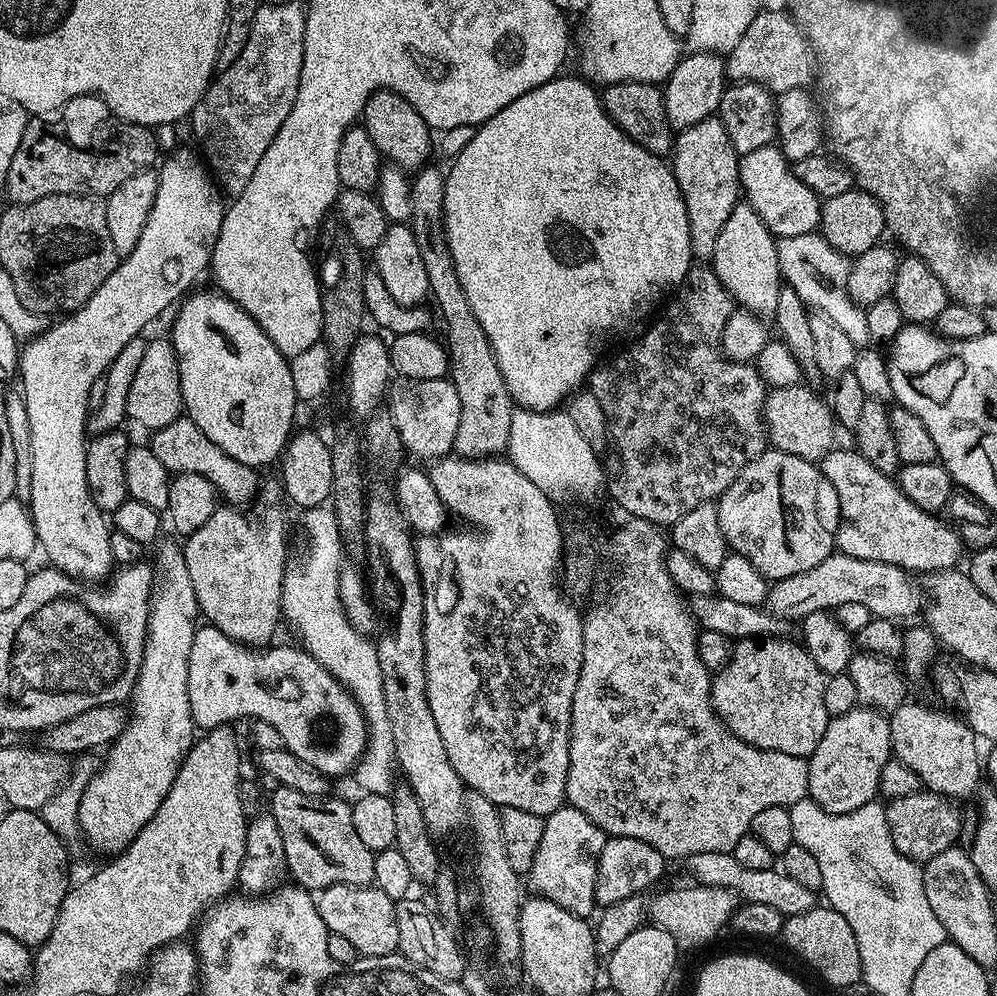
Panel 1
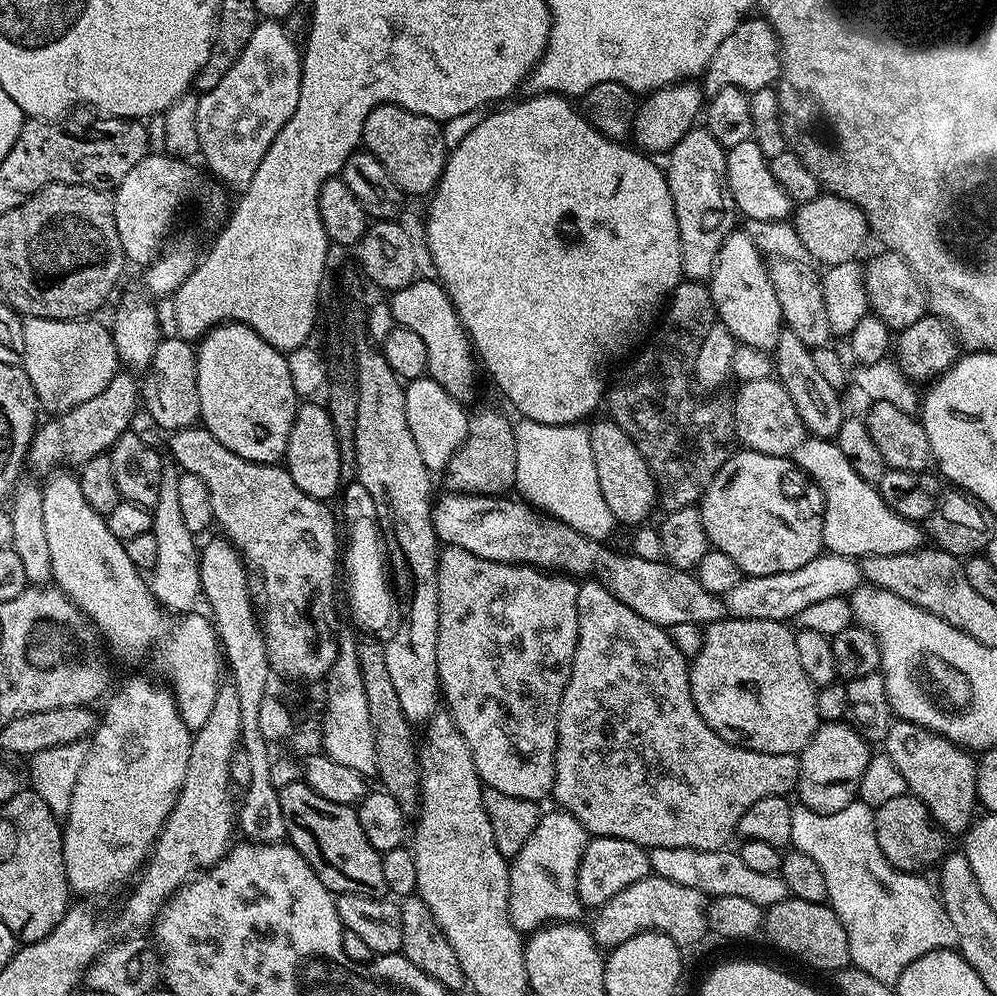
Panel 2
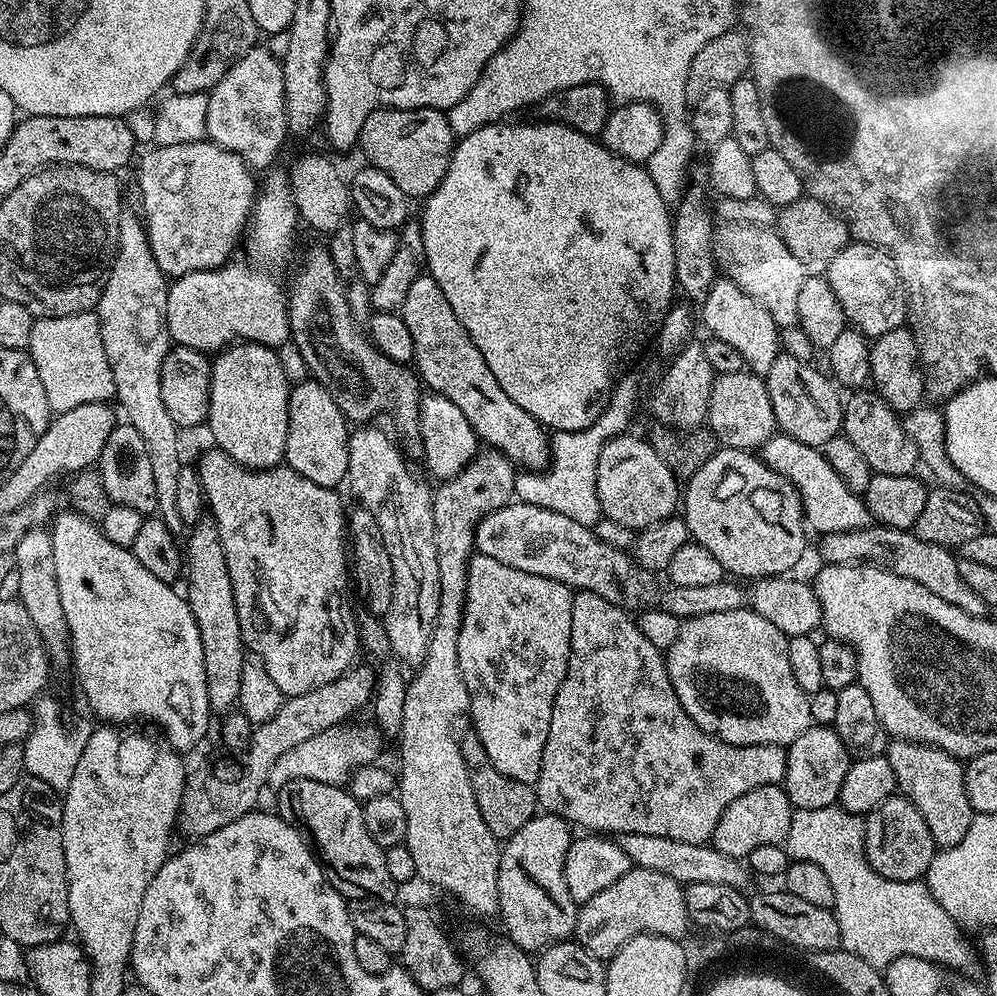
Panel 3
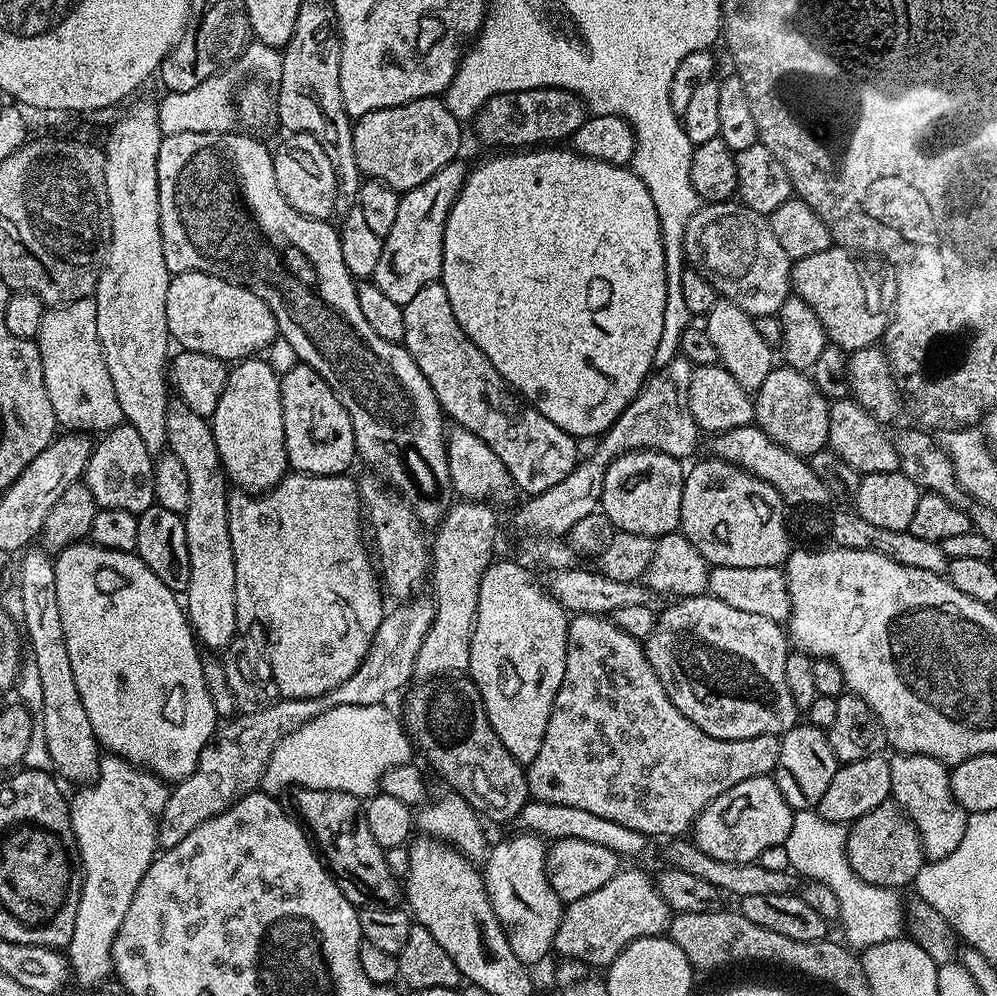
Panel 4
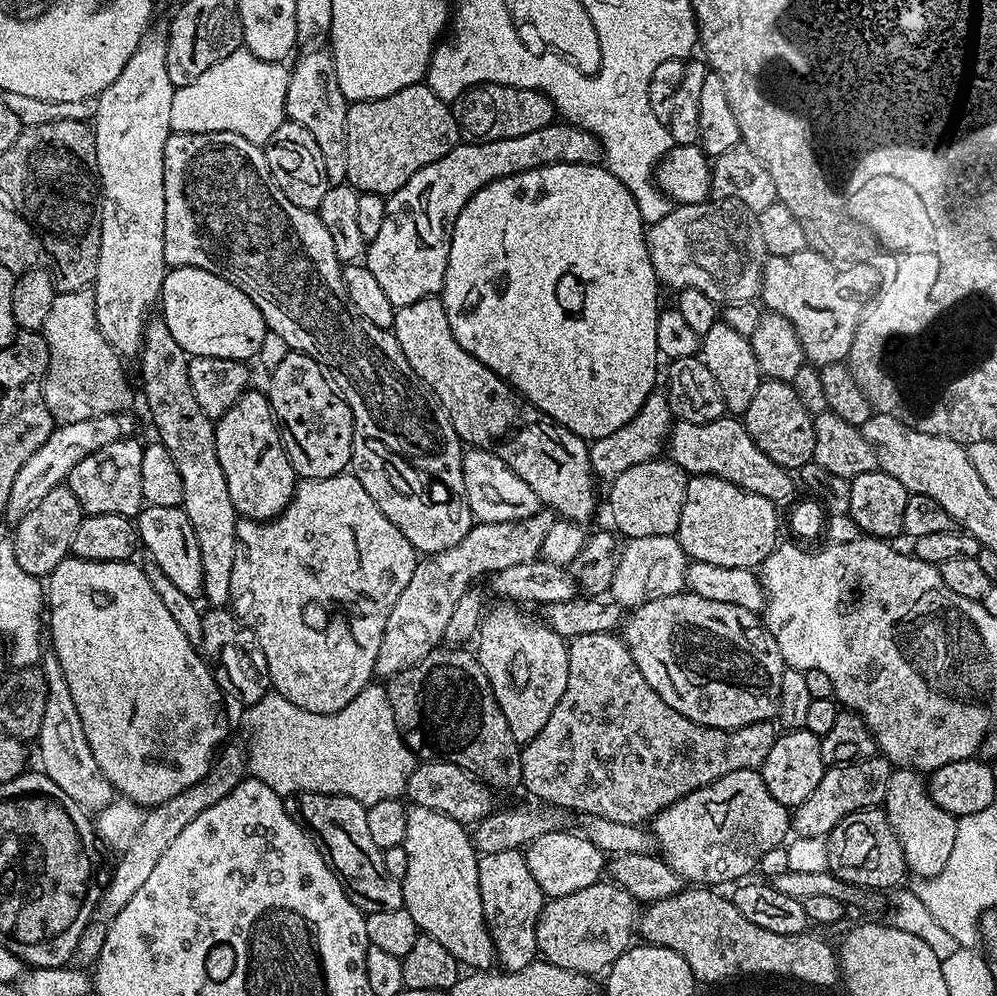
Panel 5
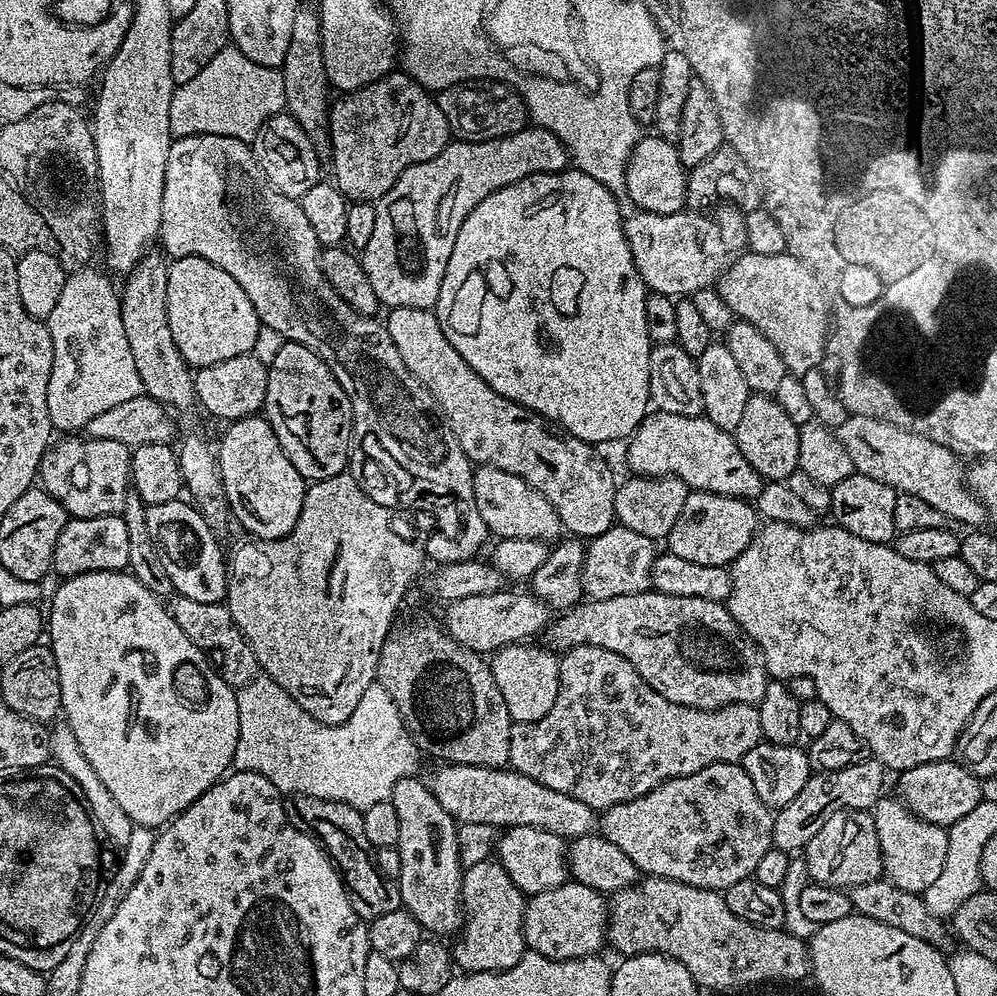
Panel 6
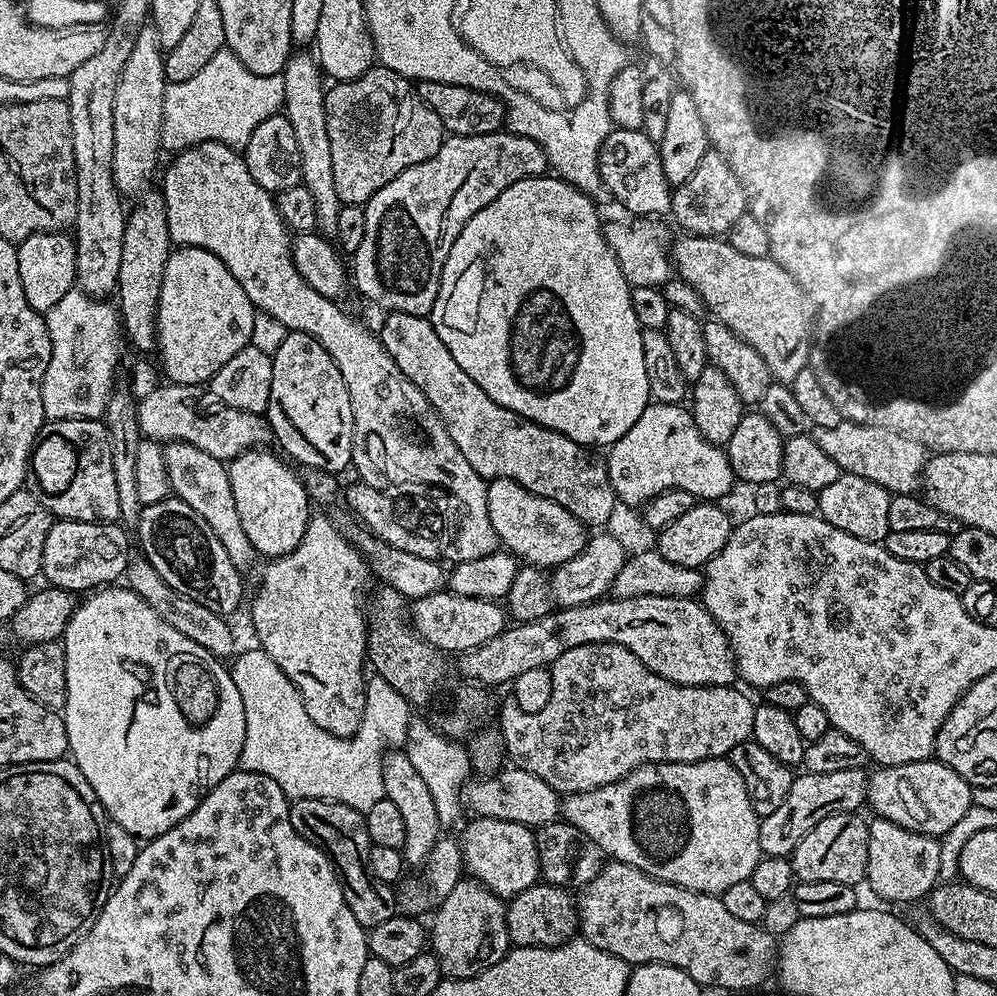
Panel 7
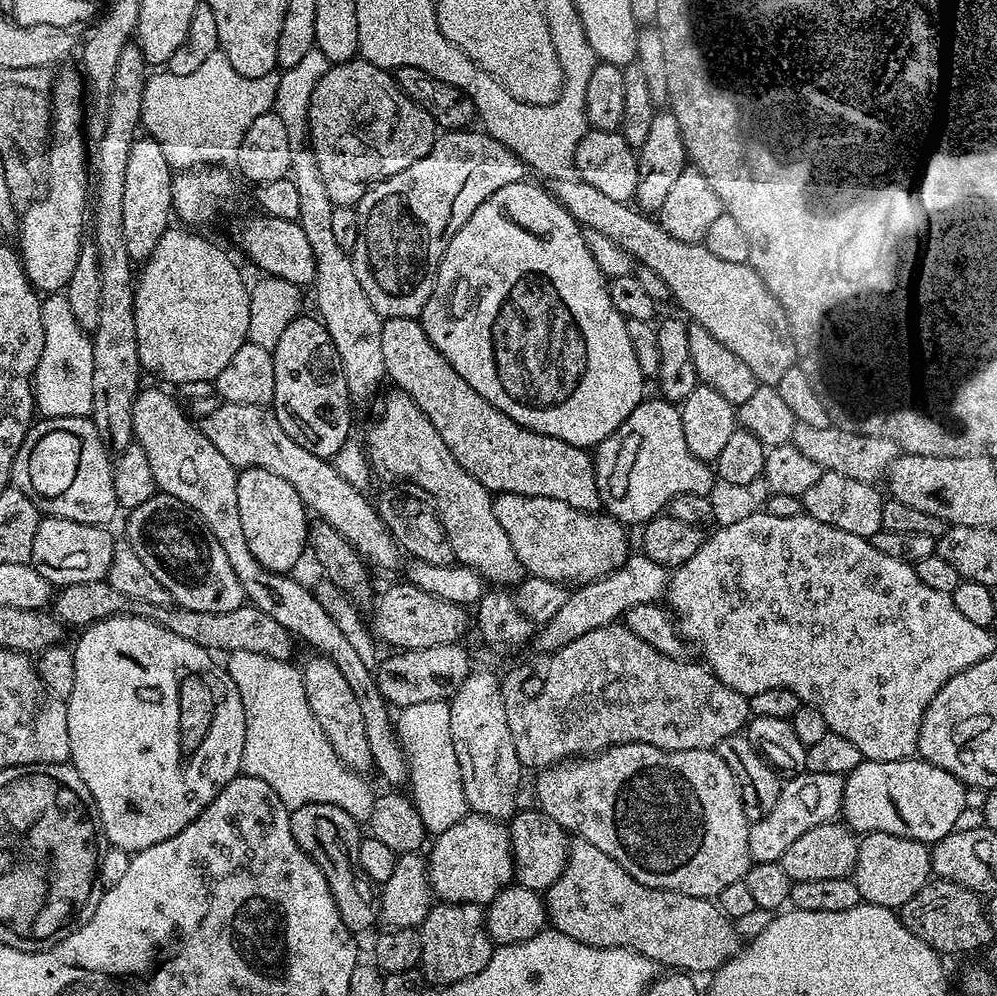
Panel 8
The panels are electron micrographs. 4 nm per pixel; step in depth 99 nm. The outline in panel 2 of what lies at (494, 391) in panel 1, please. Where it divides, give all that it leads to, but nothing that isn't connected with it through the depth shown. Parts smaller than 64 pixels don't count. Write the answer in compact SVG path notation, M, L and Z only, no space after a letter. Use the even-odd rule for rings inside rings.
M480 408L468 418L468 433L458 450L445 466L442 479L449 493L465 496L500 496L515 482L516 429L500 412L492 408Z

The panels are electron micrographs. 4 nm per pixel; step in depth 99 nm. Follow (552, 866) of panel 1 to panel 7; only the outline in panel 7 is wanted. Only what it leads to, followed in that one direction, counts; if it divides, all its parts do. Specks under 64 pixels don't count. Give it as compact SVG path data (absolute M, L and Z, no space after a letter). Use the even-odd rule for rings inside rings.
M461 878L454 890L435 905L432 918L430 951L438 958L440 971L449 980L474 978L482 970L490 970L490 966L502 962L510 950L505 901L474 879Z

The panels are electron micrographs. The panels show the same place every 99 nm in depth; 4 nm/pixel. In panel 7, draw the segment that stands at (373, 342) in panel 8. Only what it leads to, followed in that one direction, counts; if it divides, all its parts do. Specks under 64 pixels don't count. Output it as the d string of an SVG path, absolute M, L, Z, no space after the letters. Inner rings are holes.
M298 50L292 53L283 70L283 113L293 127L296 153L300 155L300 183L310 190L314 198L316 227L325 237L335 237L338 226L338 210L341 203L334 190L334 161L330 150L330 138L326 129L326 84L319 63L311 53Z

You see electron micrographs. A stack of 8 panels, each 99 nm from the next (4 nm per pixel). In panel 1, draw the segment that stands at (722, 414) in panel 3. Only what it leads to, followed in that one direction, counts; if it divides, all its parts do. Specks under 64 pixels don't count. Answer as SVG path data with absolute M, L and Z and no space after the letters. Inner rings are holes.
M799 383L785 388L774 388L767 393L764 401L764 422L768 429L768 443L777 452L819 462L837 443L838 425L829 401L804 387L808 386Z

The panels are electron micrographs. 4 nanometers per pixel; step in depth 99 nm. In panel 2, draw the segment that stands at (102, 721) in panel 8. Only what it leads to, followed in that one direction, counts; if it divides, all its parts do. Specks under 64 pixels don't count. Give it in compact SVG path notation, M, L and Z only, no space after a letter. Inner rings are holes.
M75 475L55 476L51 477L53 480L49 484L43 485L42 498L42 515L46 522L46 538L50 545L50 566L55 587L66 593L95 624L96 631L100 633L113 657L116 655L124 660L140 660L147 652L152 652L157 666L164 671L163 679L172 697L176 699L182 722L186 722L186 726L193 730L201 728L210 715L210 709L214 707L214 698L222 683L220 671L225 671L226 668L216 625L203 611L200 613L200 610L176 615L163 608L154 598L149 581L140 577L143 576L141 569L130 562L130 554L126 554L124 549L125 541L114 538L104 517L96 513L94 506L90 506L86 498L82 498L79 479Z

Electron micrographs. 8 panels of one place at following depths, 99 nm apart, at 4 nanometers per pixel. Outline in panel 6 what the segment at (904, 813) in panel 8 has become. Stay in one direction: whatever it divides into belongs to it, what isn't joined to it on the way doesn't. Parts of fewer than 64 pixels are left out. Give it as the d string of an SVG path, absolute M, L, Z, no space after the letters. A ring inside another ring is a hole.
M952 758L907 768L906 771L899 773L898 780L899 799L904 801L915 816L931 824L951 826L958 822L958 818L966 818L966 814L970 814L970 810L974 810L974 806L978 806L981 801L981 781L963 764Z

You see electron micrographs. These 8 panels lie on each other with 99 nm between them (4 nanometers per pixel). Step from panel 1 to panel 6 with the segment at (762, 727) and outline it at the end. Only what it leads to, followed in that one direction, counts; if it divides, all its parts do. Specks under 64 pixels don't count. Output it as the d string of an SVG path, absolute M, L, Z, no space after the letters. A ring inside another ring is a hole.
M649 590L622 594L618 598L585 599L573 608L563 609L544 629L542 640L557 654L569 652L574 646L583 644L614 650L614 654L622 654L622 658L626 658L626 662L630 662L630 666L634 666L640 677L658 690L662 698L702 710L714 710L731 704L759 705L770 679L760 647L748 638L738 622L734 622L724 604L710 602L706 598L678 598L678 594Z

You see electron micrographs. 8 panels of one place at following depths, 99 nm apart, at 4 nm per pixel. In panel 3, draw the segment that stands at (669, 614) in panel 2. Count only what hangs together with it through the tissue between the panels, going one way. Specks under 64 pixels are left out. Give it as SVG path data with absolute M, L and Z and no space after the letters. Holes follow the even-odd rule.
M513 502L504 508L499 508L490 514L486 514L486 518L482 518L476 527L475 551L481 556L489 556L490 558L494 558L494 562L502 562L502 566L510 566L514 570L526 570L526 574L538 574L542 578L550 578L554 582L562 582L567 588L571 588L573 590L593 592L602 598L606 598L606 602L617 604L619 608L625 610L633 610L632 608L636 607L636 609L639 609L641 607L639 604L643 602L644 595L648 592L648 580L650 580L649 573L645 572L644 569L636 563L635 559L633 559L633 557L625 551L625 549L615 548L614 546L606 546L606 542L602 538L598 538L595 531L593 531L591 527L580 525L579 522L573 520L573 518L566 518L563 514L555 513L554 510L543 509L541 506Z

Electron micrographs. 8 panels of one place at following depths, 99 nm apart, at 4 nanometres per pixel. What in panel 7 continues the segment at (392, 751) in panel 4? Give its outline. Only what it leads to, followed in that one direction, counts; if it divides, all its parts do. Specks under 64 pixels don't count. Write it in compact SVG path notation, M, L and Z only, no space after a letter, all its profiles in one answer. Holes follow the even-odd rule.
M253 646L249 652L242 652L231 661L233 664L230 664L234 686L238 686L238 694L242 694L242 706L246 710L246 742L240 755L239 767L245 772L257 772L266 774L266 778L274 778L274 782L282 786L289 801L333 800L365 813L370 810L370 806L375 806L384 799L382 786L384 753L389 746L400 746L405 743L410 721L408 714L410 705L407 698L398 694L394 686L384 684L382 688L384 708L369 707L358 730L351 737L335 736L322 730L322 726L318 726L318 722L314 722L314 718L306 714L306 706L298 690L292 685L290 678L282 674L274 658L267 656L263 648Z

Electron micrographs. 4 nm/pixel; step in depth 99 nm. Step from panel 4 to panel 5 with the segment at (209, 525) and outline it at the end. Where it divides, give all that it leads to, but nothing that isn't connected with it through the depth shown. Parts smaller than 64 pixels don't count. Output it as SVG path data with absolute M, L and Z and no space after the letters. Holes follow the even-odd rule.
M162 318L149 319L148 325L144 328L144 346L140 350L138 363L140 363L140 376L144 379L144 400L148 403L148 412L152 415L152 424L156 427L159 443L166 446L166 450L170 450L170 458L174 458L174 463L178 466L178 474L182 474L182 494L184 495L183 510L190 518L190 526L194 526L194 538L198 538L198 551L202 554L202 574L204 575L204 591L203 599L209 600L209 605L224 606L230 601L230 574L234 574L234 558L236 557L236 522L237 515L234 510L234 502L230 502L230 490L226 490L226 474L222 474L222 462L218 462L218 450L216 449L216 426L213 417L208 416L202 410L202 406L198 406L197 400L194 399L194 390L190 390L190 370L188 369L188 361L190 357L188 353L182 350L182 346L178 346L178 342L174 342L174 334L170 334L170 326L166 326L166 322Z

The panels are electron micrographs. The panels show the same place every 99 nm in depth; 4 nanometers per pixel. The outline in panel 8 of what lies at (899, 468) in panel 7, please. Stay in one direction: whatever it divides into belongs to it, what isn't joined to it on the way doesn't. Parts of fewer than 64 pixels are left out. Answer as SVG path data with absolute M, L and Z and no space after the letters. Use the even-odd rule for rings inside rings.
M797 423L791 438L793 444L806 458L818 462L820 469L834 474L846 474L846 478L854 478L854 482L876 484L888 475L888 467L896 461L898 449L895 442L885 436L867 436L854 434L838 427L815 427Z

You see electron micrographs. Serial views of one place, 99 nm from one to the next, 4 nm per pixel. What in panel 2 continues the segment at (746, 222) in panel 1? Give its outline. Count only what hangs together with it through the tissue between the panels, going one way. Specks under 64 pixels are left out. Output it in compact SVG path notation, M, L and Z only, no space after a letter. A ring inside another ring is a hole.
M733 230L726 238L722 250L718 250L716 265L707 281L708 292L719 323L730 330L739 343L754 346L771 353L784 328L782 306L778 306L778 294L772 285L772 273L761 250L748 236L747 231Z

